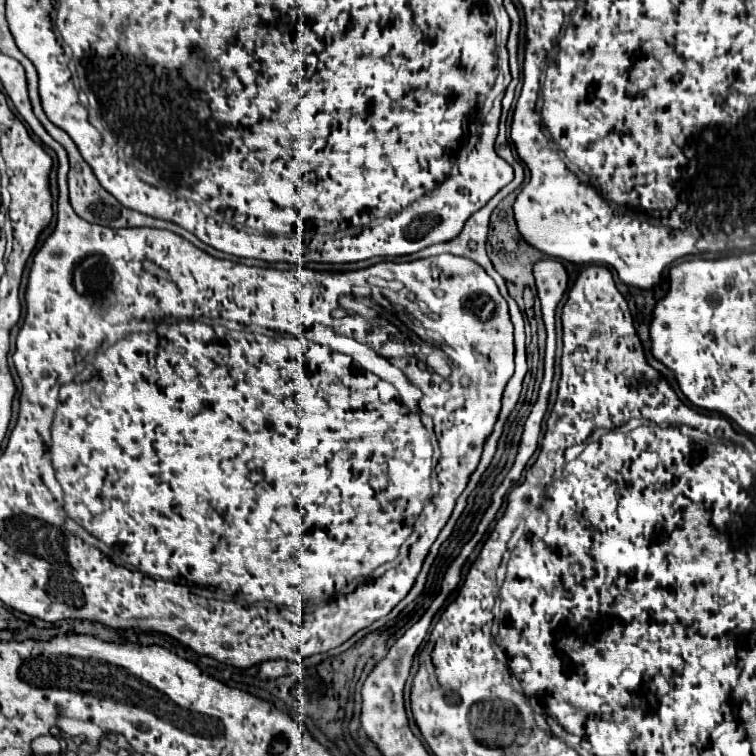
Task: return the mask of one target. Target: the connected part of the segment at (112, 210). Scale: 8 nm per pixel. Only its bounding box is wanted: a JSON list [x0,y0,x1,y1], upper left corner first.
[59,141,199,247]

